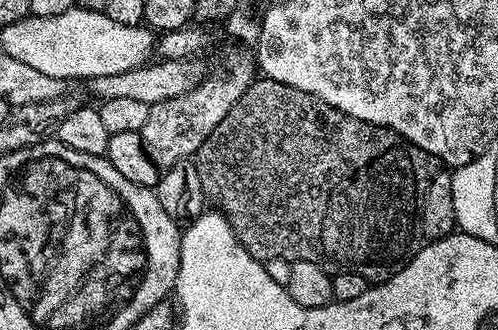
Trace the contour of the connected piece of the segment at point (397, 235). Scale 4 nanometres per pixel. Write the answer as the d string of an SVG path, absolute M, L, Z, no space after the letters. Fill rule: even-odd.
M266 79L252 80L251 86L233 103L233 107L213 127L209 139L201 143L195 152L195 166L197 175L201 179L203 196L211 201L216 210L223 214L223 218L233 227L237 239L249 251L251 257L266 262L274 257L286 261L308 261L317 263L327 273L332 275L353 271L361 275L368 283L382 283L387 281L397 271L401 271L421 247L421 230L419 228L419 203L423 201L425 191L431 182L431 176L437 171L436 162L424 149L413 142L406 141L399 133L387 129L383 125L374 125L368 121L357 119L353 115L345 115L337 107L309 95L305 91L297 91L297 87L289 87L285 83L277 83Z

